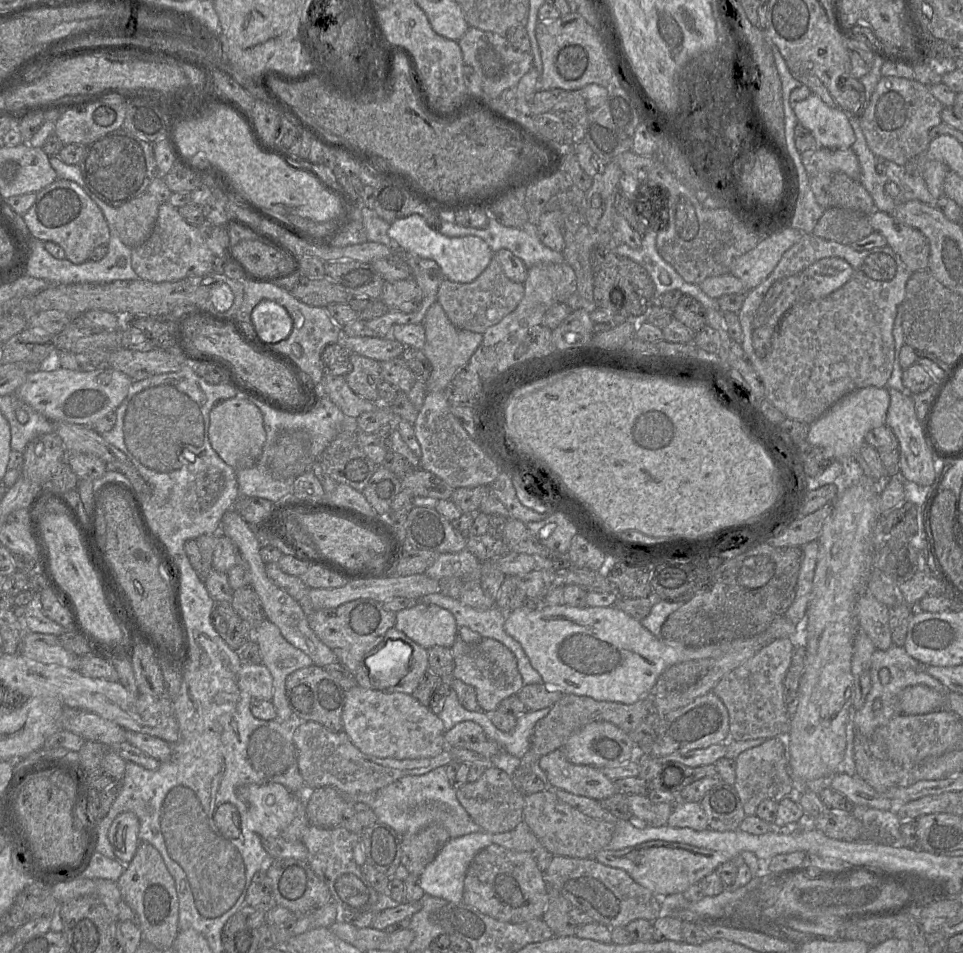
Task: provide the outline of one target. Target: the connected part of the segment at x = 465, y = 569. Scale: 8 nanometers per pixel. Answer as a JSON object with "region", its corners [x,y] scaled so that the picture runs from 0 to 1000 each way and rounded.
{"region":[[[485,575],[474,580],[460,580],[441,599],[457,613],[457,622],[472,627],[496,640],[514,636],[499,616],[501,591]]]}

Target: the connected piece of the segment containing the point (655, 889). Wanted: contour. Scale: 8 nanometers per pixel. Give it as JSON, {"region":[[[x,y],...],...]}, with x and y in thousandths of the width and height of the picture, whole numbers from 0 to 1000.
{"region":[[[688,881],[672,882],[645,892],[625,891],[618,901],[629,909],[648,913],[660,927],[684,943],[697,938],[709,938],[715,931],[740,916],[746,909],[759,903],[748,894]]]}

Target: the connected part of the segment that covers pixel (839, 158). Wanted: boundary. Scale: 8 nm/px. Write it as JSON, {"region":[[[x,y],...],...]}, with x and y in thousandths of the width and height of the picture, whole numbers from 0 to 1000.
{"region":[[[884,155],[843,156],[832,161],[832,168],[841,187],[853,182],[875,180],[893,191],[893,173]]]}

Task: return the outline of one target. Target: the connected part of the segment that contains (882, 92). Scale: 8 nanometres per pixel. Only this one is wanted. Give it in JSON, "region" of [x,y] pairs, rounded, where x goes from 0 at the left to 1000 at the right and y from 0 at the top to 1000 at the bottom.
{"region":[[[916,81],[893,124],[893,132],[902,156],[909,164],[941,173],[953,163],[960,163],[965,151],[965,137],[978,128],[980,111],[965,92],[950,83]]]}

